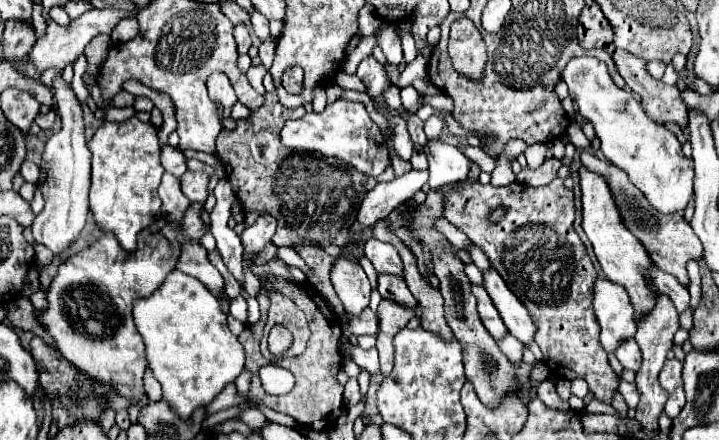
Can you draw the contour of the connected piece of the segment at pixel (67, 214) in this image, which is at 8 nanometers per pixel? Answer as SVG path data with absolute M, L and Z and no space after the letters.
M62 76L54 78L52 82L54 98L58 102L58 114L62 120L62 130L46 142L44 154L42 154L42 166L40 166L40 180L38 188L44 196L44 210L34 218L32 224L32 236L36 242L44 244L52 250L54 256L62 256L80 236L86 216L90 212L88 192L90 192L90 158L92 152L86 146L84 136L84 120L82 120L82 106L70 88L68 82L64 82Z

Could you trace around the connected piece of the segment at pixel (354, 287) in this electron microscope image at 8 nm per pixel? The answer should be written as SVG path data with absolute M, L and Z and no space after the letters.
M340 256L334 262L330 280L334 284L338 298L344 304L344 310L350 316L358 316L364 308L368 308L370 282L358 262L350 262L344 256Z

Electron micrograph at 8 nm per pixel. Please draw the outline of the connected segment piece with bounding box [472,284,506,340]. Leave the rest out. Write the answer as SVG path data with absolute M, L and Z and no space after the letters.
M472 284L472 294L476 296L476 304L478 304L478 314L480 320L484 324L484 328L490 332L490 336L494 336L496 340L502 338L506 334L506 326L502 326L502 318L498 318L498 310L494 310L490 296L486 294L486 290L482 286Z

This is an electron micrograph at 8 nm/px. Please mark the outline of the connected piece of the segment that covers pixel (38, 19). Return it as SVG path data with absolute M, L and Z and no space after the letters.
M34 2L34 12L32 12L32 24L34 24L34 28L36 28L38 36L42 36L42 34L44 34L44 30L46 30L46 20L44 20L42 12L44 12L44 6L42 6L42 4L36 4L36 2Z

